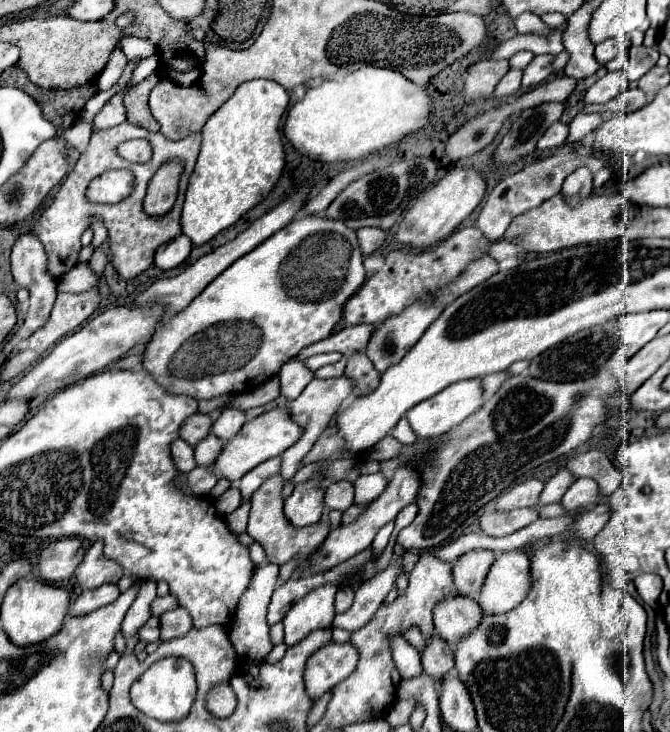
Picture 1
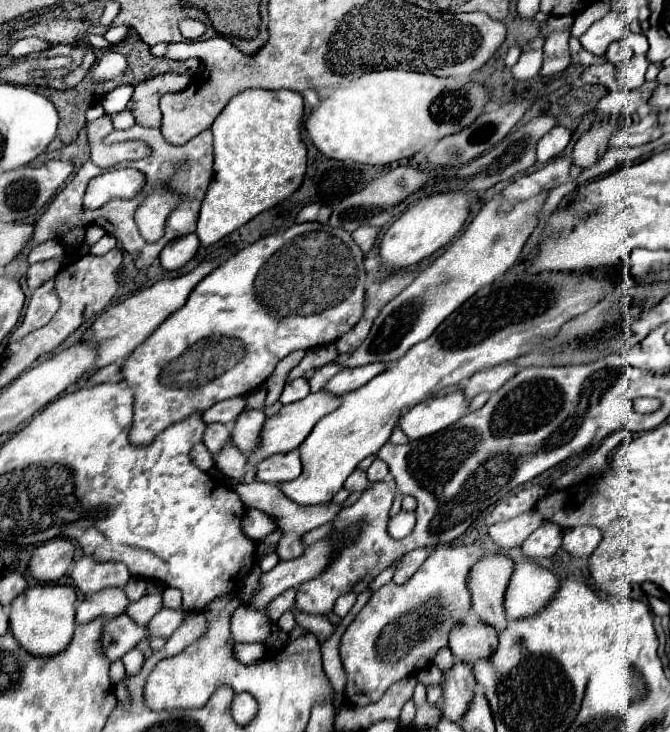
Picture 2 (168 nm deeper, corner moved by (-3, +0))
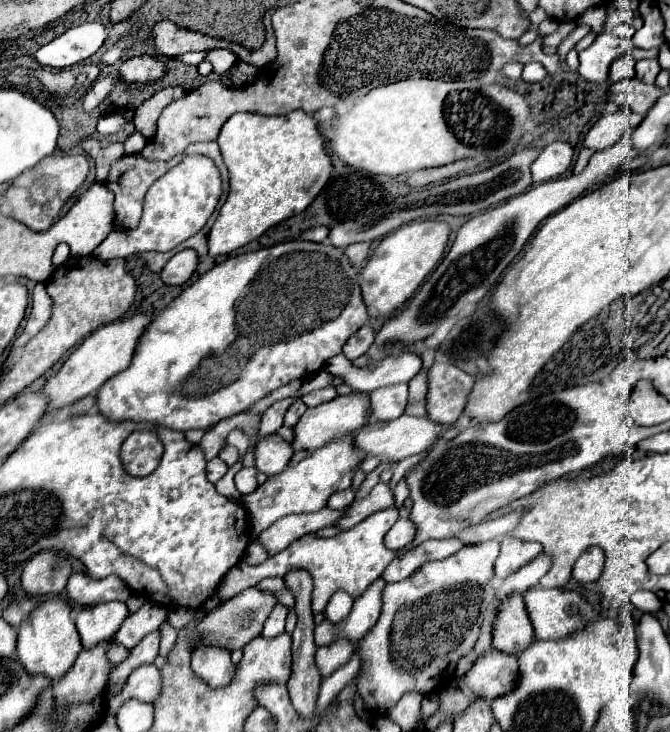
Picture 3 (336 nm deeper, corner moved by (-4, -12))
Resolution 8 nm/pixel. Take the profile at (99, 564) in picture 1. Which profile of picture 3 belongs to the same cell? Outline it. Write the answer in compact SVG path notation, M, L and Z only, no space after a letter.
M74 572L66 584L66 594L72 602L82 606L94 606L102 602L122 600L126 602L126 584L118 576L108 576L104 580L90 578L88 574Z

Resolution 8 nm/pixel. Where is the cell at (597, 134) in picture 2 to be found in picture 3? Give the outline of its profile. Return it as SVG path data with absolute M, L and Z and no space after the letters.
M622 106L618 108L614 114L602 116L586 134L584 138L584 146L586 148L594 148L594 150L602 150L602 148L610 148L612 144L616 144L620 138L632 134L638 124L644 120L642 114L632 112L630 108Z

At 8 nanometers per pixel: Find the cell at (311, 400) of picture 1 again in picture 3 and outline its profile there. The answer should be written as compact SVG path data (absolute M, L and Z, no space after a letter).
M402 352L398 356L388 356L386 360L378 360L366 368L354 368L344 354L338 354L328 360L326 370L330 374L338 374L352 390L374 392L376 388L410 382L422 368L420 354Z

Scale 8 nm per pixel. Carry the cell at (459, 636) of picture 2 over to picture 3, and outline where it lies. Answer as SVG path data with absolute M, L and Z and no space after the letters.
M492 652L478 658L466 674L466 686L478 696L496 700L514 690L518 680L518 658Z

